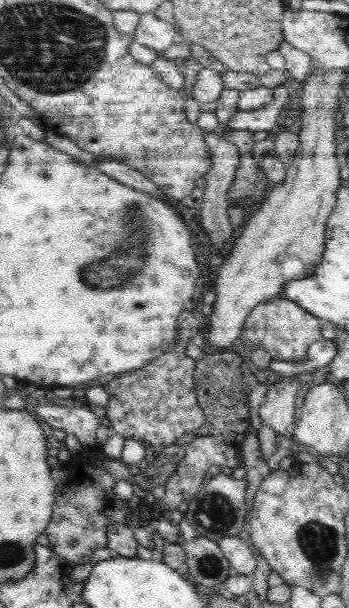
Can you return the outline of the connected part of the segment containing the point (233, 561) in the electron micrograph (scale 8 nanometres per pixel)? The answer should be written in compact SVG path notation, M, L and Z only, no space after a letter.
M238 536L223 537L218 544L227 557L233 574L253 573L258 556L252 545L248 545Z

